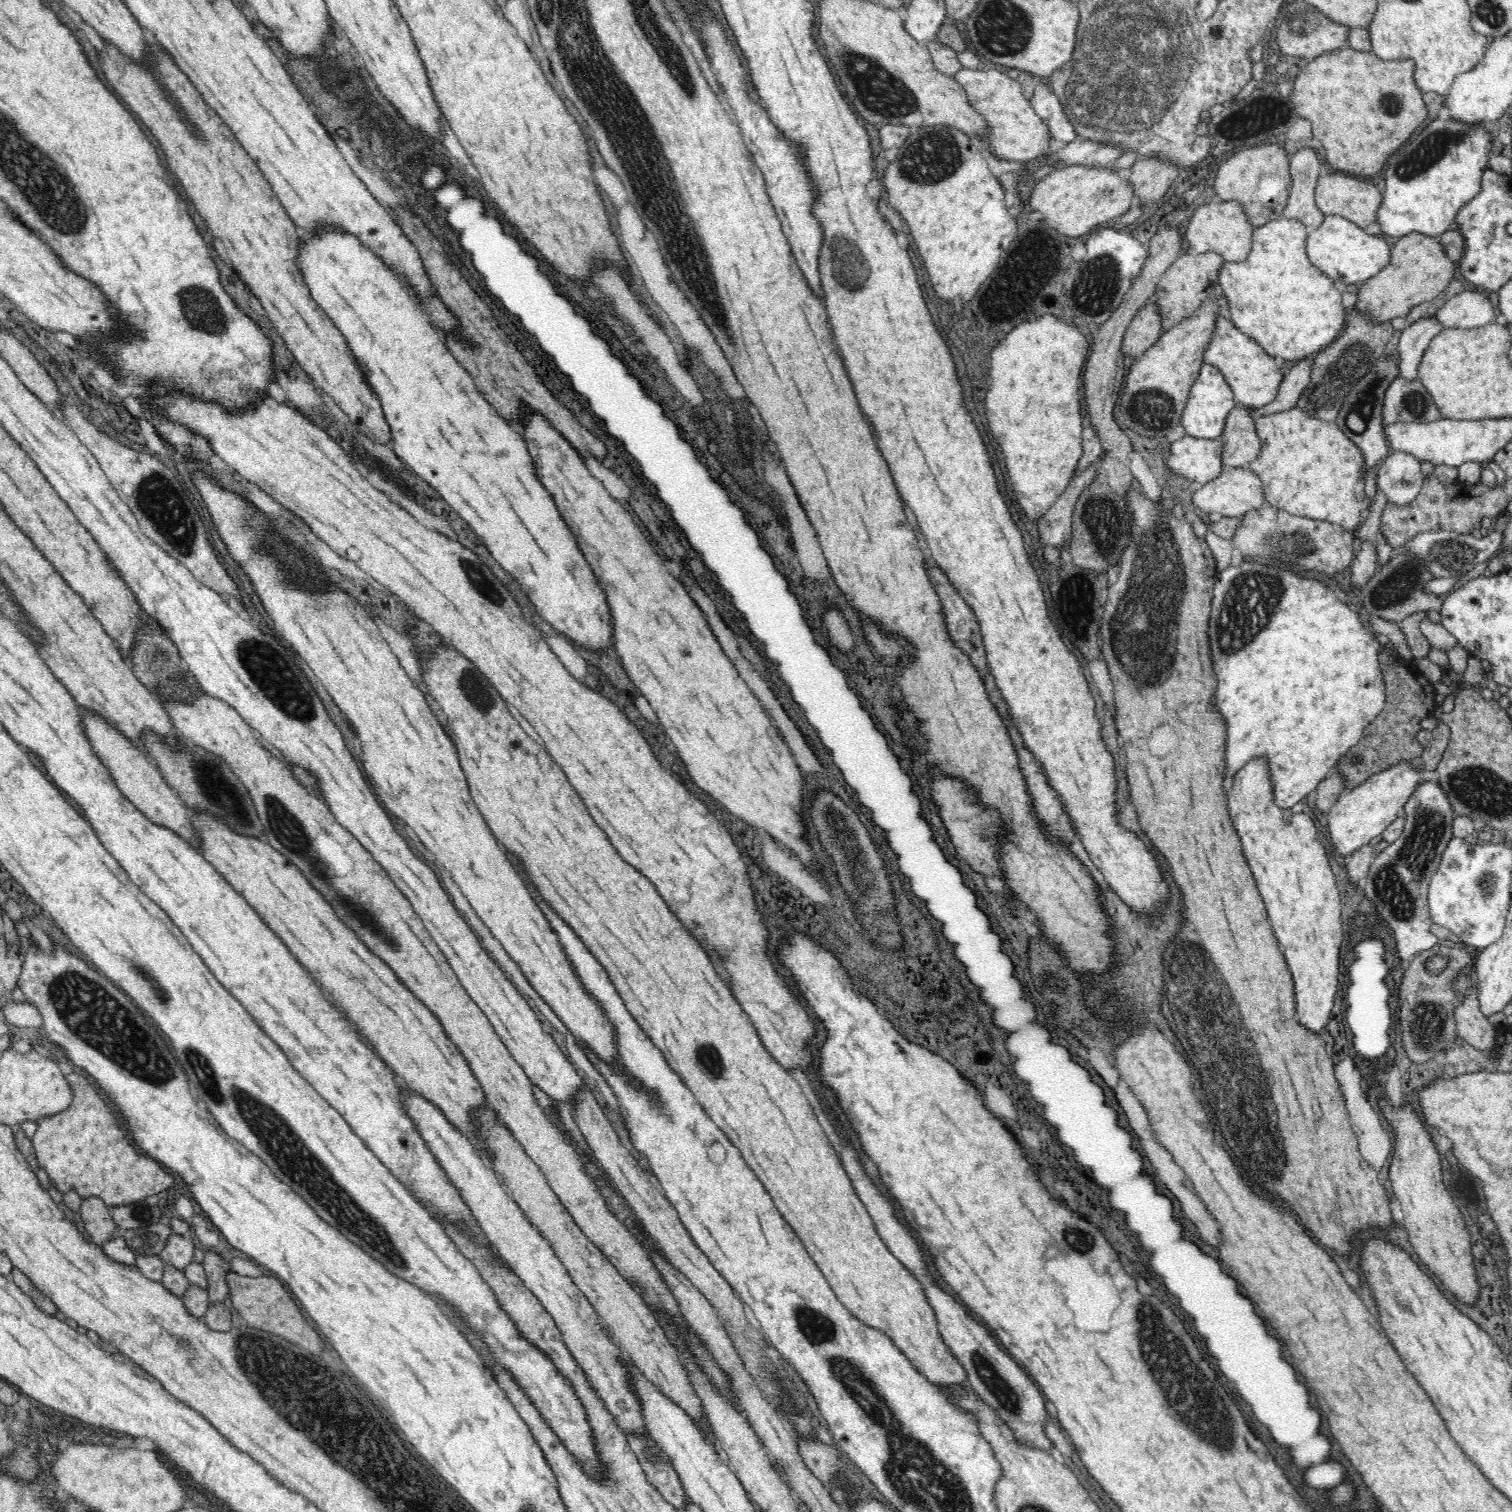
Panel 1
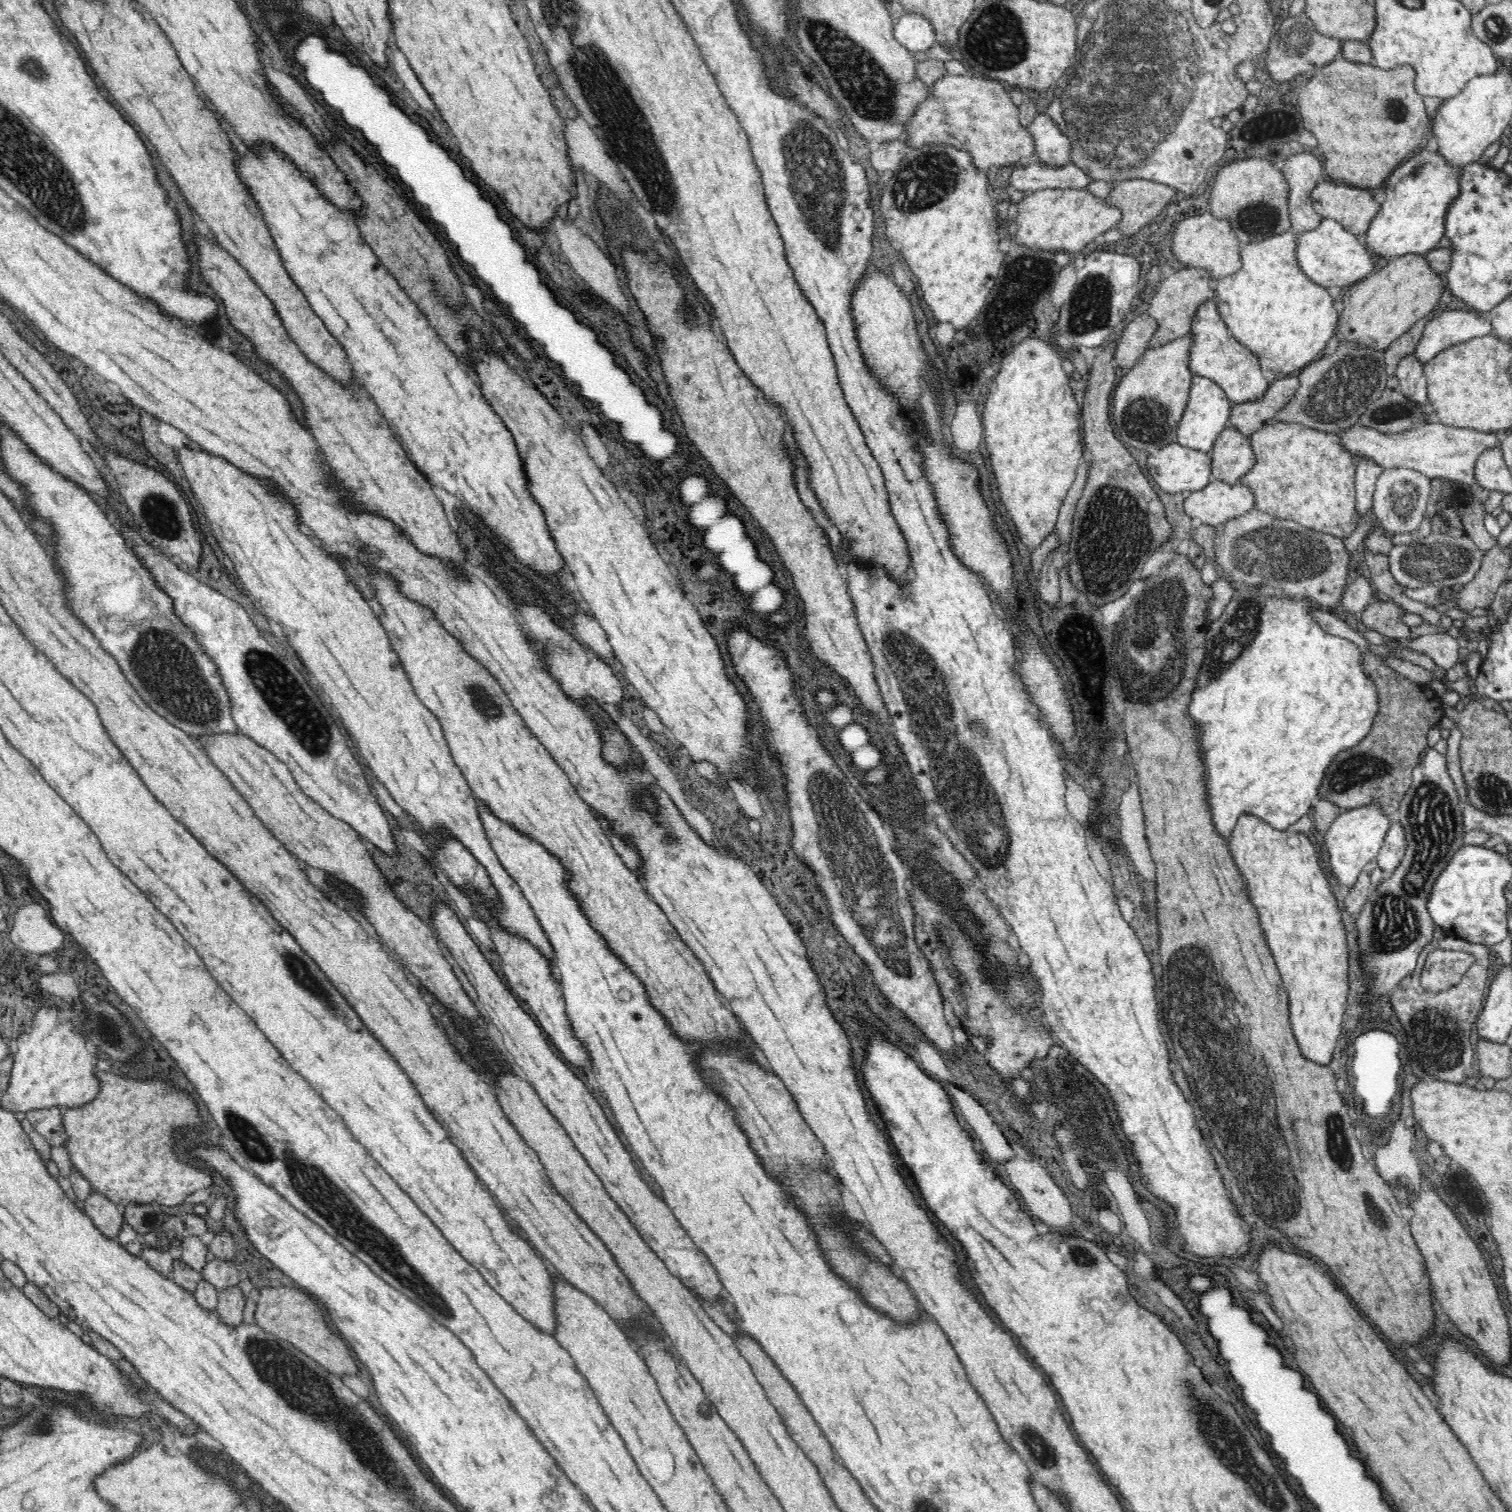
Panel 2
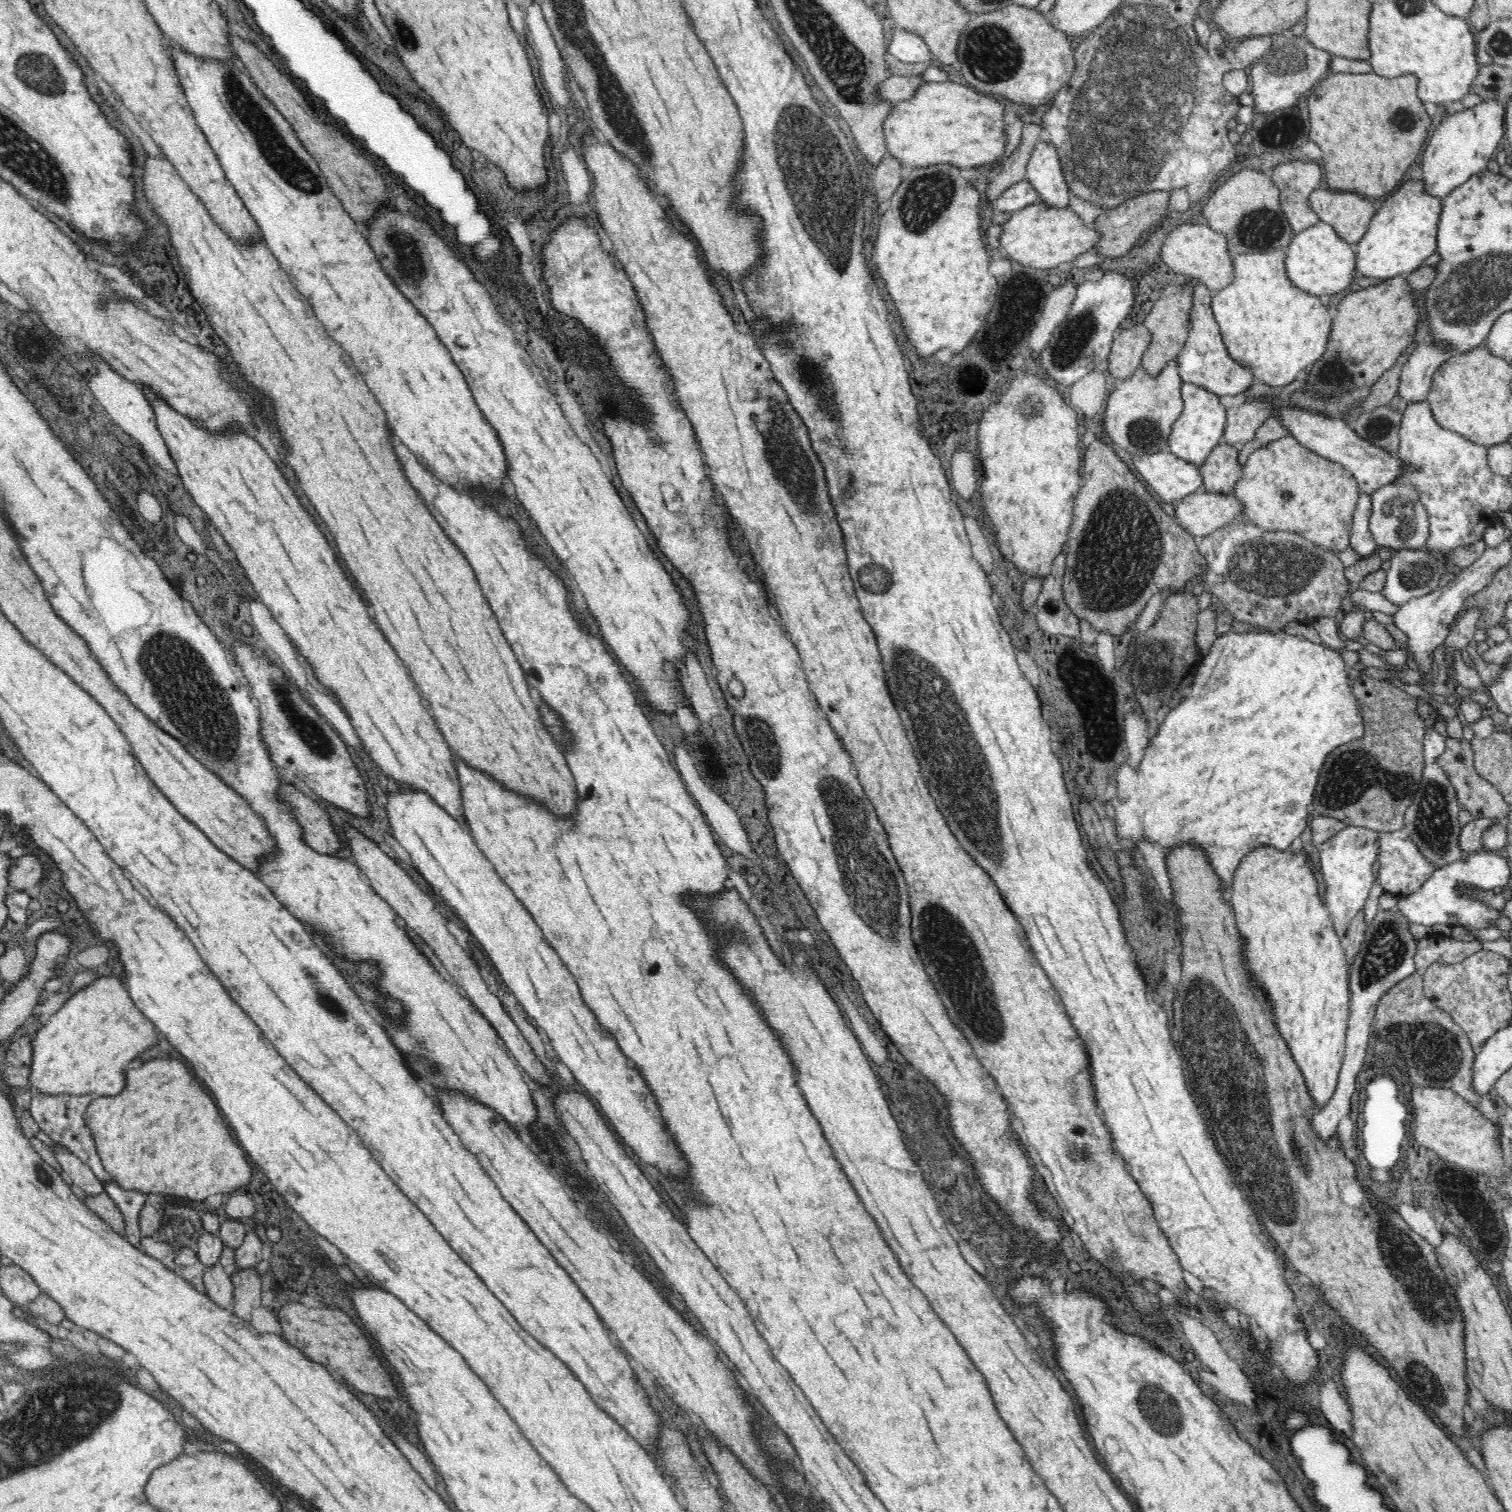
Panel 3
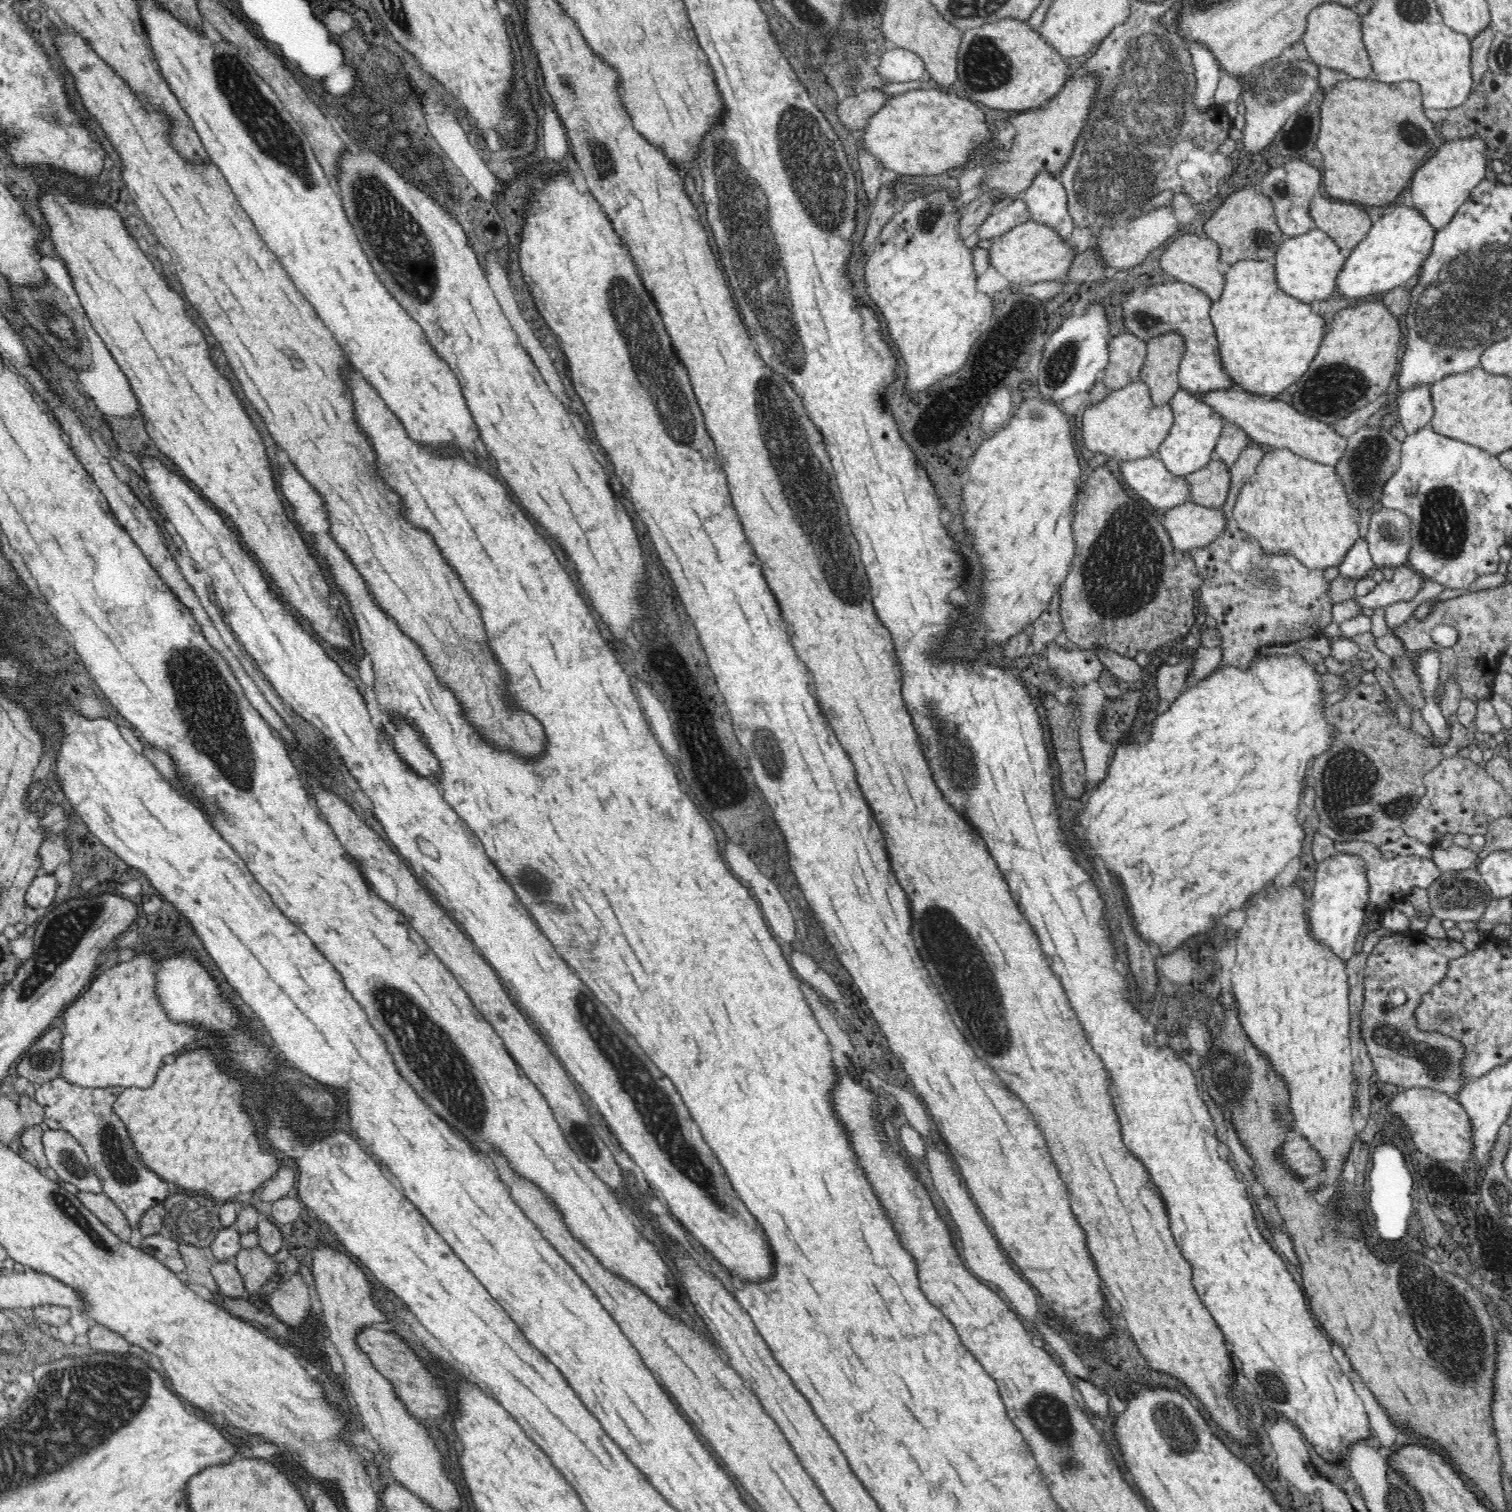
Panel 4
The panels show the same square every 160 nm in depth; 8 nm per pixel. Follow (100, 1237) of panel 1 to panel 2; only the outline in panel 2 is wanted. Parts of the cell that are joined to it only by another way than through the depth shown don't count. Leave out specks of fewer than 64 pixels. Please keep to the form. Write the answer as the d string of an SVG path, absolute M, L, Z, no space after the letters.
M92 1191L84 1200L84 1211L105 1237L115 1238L125 1223L120 1206L111 1202L105 1194Z

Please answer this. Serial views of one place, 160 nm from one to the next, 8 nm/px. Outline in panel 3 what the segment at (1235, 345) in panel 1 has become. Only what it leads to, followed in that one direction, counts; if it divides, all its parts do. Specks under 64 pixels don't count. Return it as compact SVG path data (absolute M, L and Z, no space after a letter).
M1199 283L1195 284L1193 305L1189 316L1189 336L1176 358L1179 375L1183 382L1206 387L1219 397L1236 396L1240 392L1246 391L1246 388L1250 388L1250 384L1252 384L1251 369L1247 365L1236 362L1227 351L1211 307L1211 297L1212 291L1208 290L1208 287Z

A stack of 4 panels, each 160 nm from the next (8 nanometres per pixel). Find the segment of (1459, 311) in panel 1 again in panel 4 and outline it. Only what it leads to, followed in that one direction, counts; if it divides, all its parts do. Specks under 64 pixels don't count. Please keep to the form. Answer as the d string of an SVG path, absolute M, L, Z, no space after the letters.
M1427 383L1410 385L1402 389L1394 404L1406 434L1415 431L1424 423L1431 424L1434 407L1430 386L1427 386Z

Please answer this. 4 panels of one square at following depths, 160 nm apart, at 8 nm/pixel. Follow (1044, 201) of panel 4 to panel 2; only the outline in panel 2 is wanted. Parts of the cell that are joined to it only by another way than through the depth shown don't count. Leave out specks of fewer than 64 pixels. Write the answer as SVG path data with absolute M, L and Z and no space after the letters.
M1045 112L1037 115L1037 118L1029 125L1029 130L1032 136L1035 136L1036 154L1040 162L1055 168L1068 164L1072 145L1068 137L1060 132L1056 123Z

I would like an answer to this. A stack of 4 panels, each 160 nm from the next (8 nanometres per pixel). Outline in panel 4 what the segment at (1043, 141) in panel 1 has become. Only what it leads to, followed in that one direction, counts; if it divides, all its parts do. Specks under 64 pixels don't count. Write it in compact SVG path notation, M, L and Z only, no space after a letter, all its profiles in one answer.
M934 86L929 90L914 89L894 95L868 120L867 126L866 147L874 153L886 169L892 170L896 175L923 176L925 179L948 178L946 176L948 168L960 167L960 164L968 160L968 154L980 142L995 138L995 134L990 136L984 112L978 106L958 96L952 96L950 92L944 92L942 88L936 90Z

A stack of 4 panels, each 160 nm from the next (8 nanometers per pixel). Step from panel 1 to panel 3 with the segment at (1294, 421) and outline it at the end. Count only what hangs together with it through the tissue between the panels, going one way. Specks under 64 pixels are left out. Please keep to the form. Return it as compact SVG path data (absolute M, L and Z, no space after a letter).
M1290 434L1254 450L1234 489L1234 495L1242 499L1242 514L1262 529L1295 531L1335 552L1349 547L1358 494L1357 480L1349 470L1316 454Z

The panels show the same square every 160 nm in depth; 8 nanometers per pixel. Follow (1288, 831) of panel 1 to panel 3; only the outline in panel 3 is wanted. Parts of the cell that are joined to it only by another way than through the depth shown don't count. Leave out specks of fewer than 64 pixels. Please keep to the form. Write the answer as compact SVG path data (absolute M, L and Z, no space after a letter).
M1262 843L1252 847L1247 853L1244 853L1236 866L1236 876L1234 876L1234 888L1230 892L1231 905L1234 907L1235 918L1239 930L1244 935L1244 951L1250 963L1250 971L1252 977L1256 975L1266 997L1270 999L1274 1005L1275 1022L1278 1023L1279 1033L1283 1035L1283 1039L1287 1042L1291 1055L1299 1064L1300 1071L1303 1071L1304 1079L1307 1080L1308 1088L1311 1090L1313 1098L1315 1098L1317 1111L1320 1111L1333 1098L1339 1072L1342 1067L1342 1060L1345 1052L1346 1032L1349 1019L1349 1002L1351 993L1349 991L1349 965L1345 958L1345 950L1341 945L1341 938L1335 931L1335 925L1332 922L1331 911L1326 910L1326 904L1322 903L1322 898L1318 895L1318 882L1314 878L1314 874L1310 872L1306 858L1302 854L1288 854L1288 852L1278 852L1280 847Z

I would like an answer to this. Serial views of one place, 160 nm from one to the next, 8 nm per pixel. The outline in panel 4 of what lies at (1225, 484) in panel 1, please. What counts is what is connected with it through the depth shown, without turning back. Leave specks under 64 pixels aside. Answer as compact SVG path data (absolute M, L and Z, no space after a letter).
M1191 500L1163 511L1163 525L1180 550L1208 546L1226 529L1226 513L1220 507L1206 507Z

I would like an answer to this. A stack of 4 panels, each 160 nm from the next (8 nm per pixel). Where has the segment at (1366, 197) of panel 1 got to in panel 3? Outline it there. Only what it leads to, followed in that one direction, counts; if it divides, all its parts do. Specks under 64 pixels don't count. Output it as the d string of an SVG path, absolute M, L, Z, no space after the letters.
M1314 190L1309 203L1319 220L1335 227L1344 242L1357 243L1368 230L1371 218L1376 214L1368 199L1352 194Z

